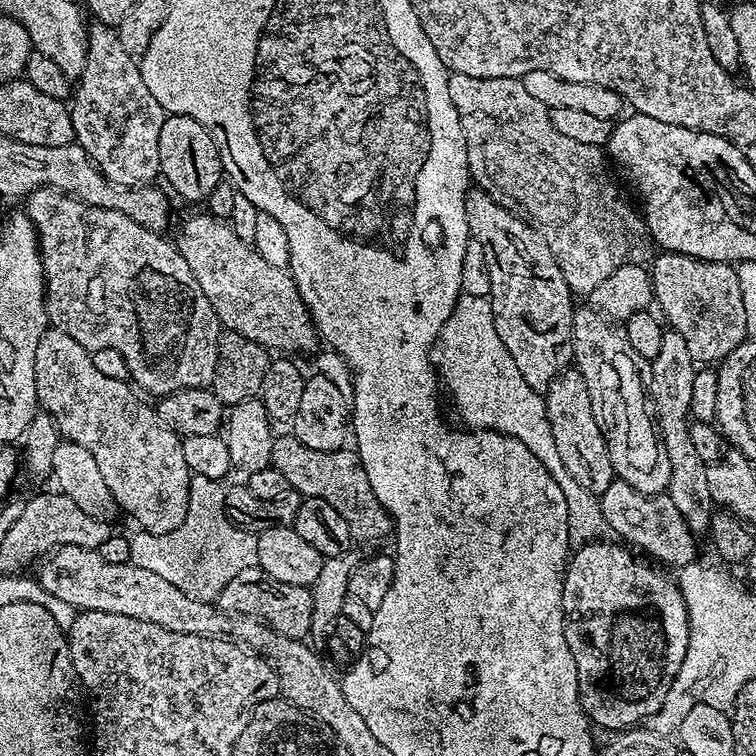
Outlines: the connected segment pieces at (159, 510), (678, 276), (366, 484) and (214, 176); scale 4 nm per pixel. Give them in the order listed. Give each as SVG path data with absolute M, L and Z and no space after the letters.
M51 326L44 331L38 342L34 378L39 407L52 416L59 435L67 443L90 450L94 462L98 462L98 470L106 486L110 486L110 494L119 507L123 511L125 508L145 532L166 534L182 526L182 518L186 518L188 509L188 491L192 476L186 466L186 458L182 455L181 437L162 426L155 407L142 398L141 393L128 380L106 378L106 374L94 367L89 349L74 342L70 334L62 334L62 330Z
M661 251L651 261L650 275L652 294L655 303L660 303L664 311L663 319L670 325L671 331L682 334L686 347L690 349L690 358L697 365L719 365L749 339L742 286L738 286L738 274L731 263L719 264L696 260L686 254Z
M291 434L277 435L272 442L271 467L277 468L286 477L291 491L300 493L304 498L322 498L322 502L334 506L334 510L338 510L338 514L342 514L342 518L346 518L346 526L350 526L353 541L384 540L387 536L389 539L393 535L392 515L384 509L382 502L374 494L370 478L366 478L366 470L362 466L360 455L351 447L345 446L333 452L330 450L310 450L310 446L298 442L296 436Z
M165 115L162 134L158 134L158 158L160 176L168 179L167 187L184 200L207 201L225 175L224 160L220 157L216 139L206 130L206 126L202 126L202 122L194 122L194 118Z

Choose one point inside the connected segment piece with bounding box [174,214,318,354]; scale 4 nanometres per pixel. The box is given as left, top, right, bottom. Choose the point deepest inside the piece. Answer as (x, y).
(262, 302)

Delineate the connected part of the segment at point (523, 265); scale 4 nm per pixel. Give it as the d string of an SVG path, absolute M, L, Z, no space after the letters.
M478 187L468 193L466 202L466 218L469 233L482 246L486 246L486 259L490 261L490 297L494 310L494 330L498 330L498 338L506 342L506 350L510 350L510 358L526 378L527 384L535 392L547 393L551 383L563 372L569 371L572 359L572 314L574 311L574 294L568 289L566 278L562 278L562 270L550 254L550 246L538 230L534 230L525 220L518 218L506 206L498 206L490 194Z

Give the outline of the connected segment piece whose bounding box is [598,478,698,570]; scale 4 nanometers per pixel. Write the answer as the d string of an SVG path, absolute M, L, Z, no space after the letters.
M616 478L604 492L599 493L598 499L609 529L613 533L616 531L621 536L617 537L633 549L647 554L661 565L673 564L673 569L676 570L697 563L697 537L690 531L682 514L678 512L678 506L674 506L667 494L647 496L634 490L634 486L630 486L625 480Z

